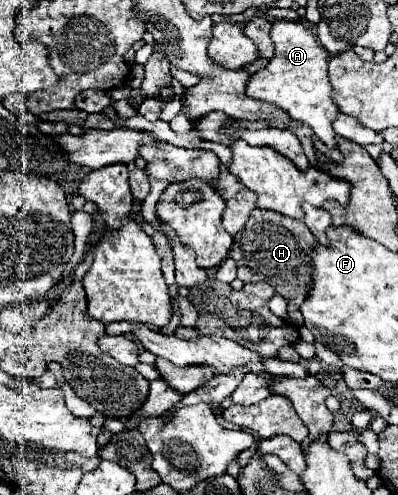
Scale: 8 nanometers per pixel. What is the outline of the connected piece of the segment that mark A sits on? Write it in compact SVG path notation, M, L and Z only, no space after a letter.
M276 19L272 21L270 37L274 41L274 57L268 61L268 67L250 77L246 85L246 95L282 107L292 119L310 125L322 143L326 143L328 147L336 147L332 121L338 115L338 107L330 99L326 51L322 49L322 45L318 45L312 31L302 23Z

